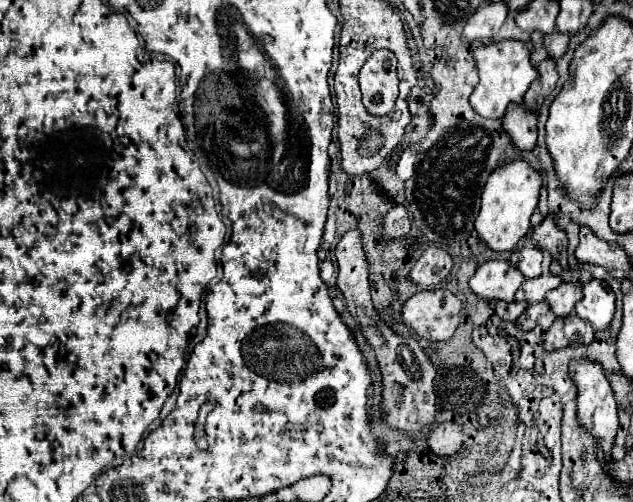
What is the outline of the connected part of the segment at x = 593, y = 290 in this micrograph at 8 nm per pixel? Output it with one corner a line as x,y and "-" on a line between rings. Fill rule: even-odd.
591,280
583,286
583,300
577,304
575,314
587,320
595,332
605,330
615,314
615,296
601,280

